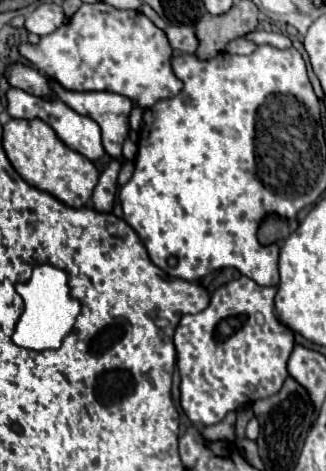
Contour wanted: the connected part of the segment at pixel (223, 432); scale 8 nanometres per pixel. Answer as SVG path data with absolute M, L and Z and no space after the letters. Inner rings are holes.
M229 412L223 422L209 426L203 430L205 440L223 440L223 442L233 442L235 440L235 412Z

